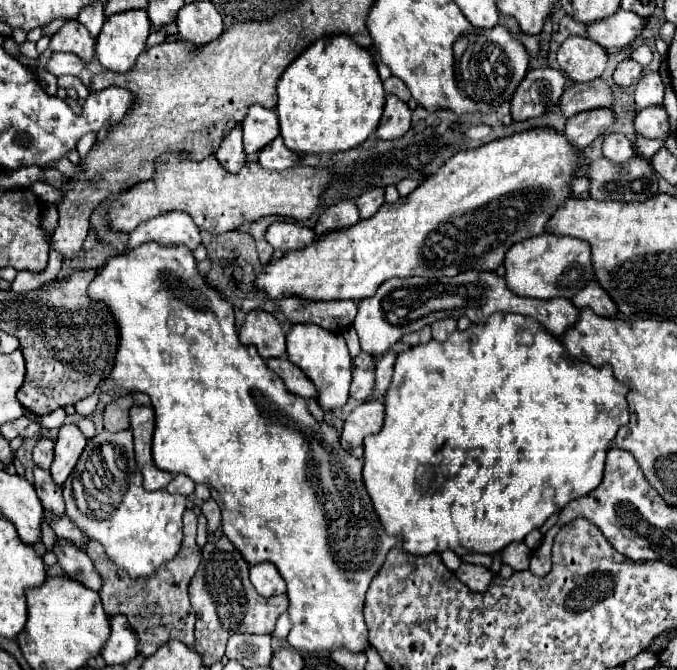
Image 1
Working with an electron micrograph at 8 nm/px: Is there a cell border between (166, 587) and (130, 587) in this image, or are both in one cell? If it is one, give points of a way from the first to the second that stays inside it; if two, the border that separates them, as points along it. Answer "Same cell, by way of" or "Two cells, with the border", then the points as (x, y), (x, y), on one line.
Same cell, by way of (157, 592)

